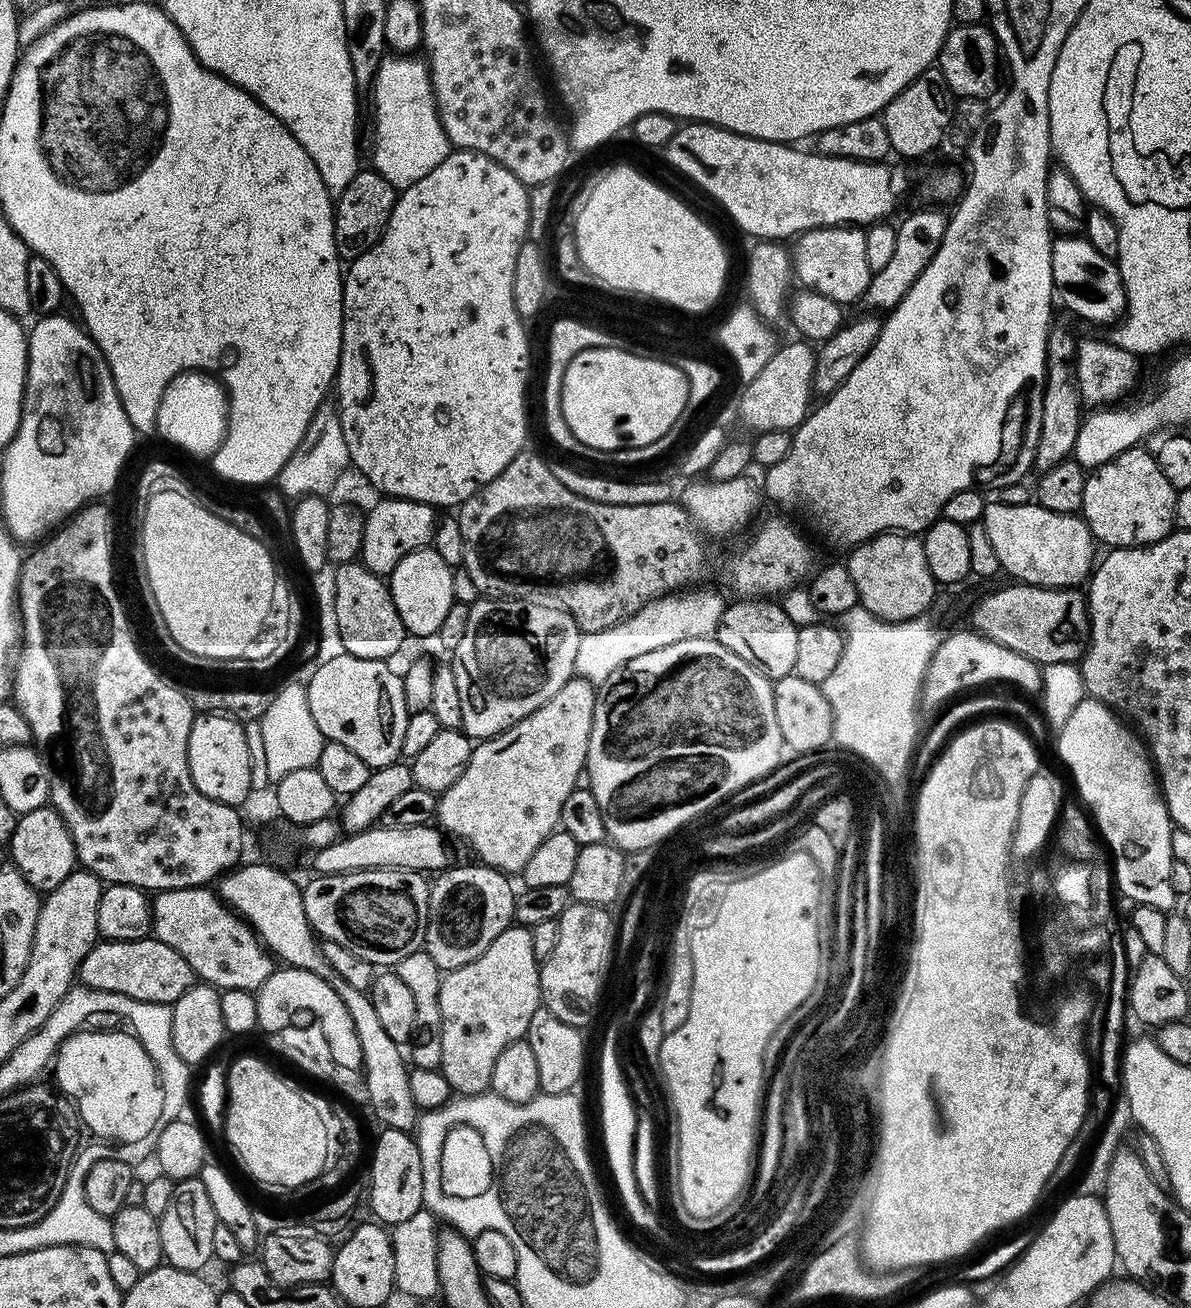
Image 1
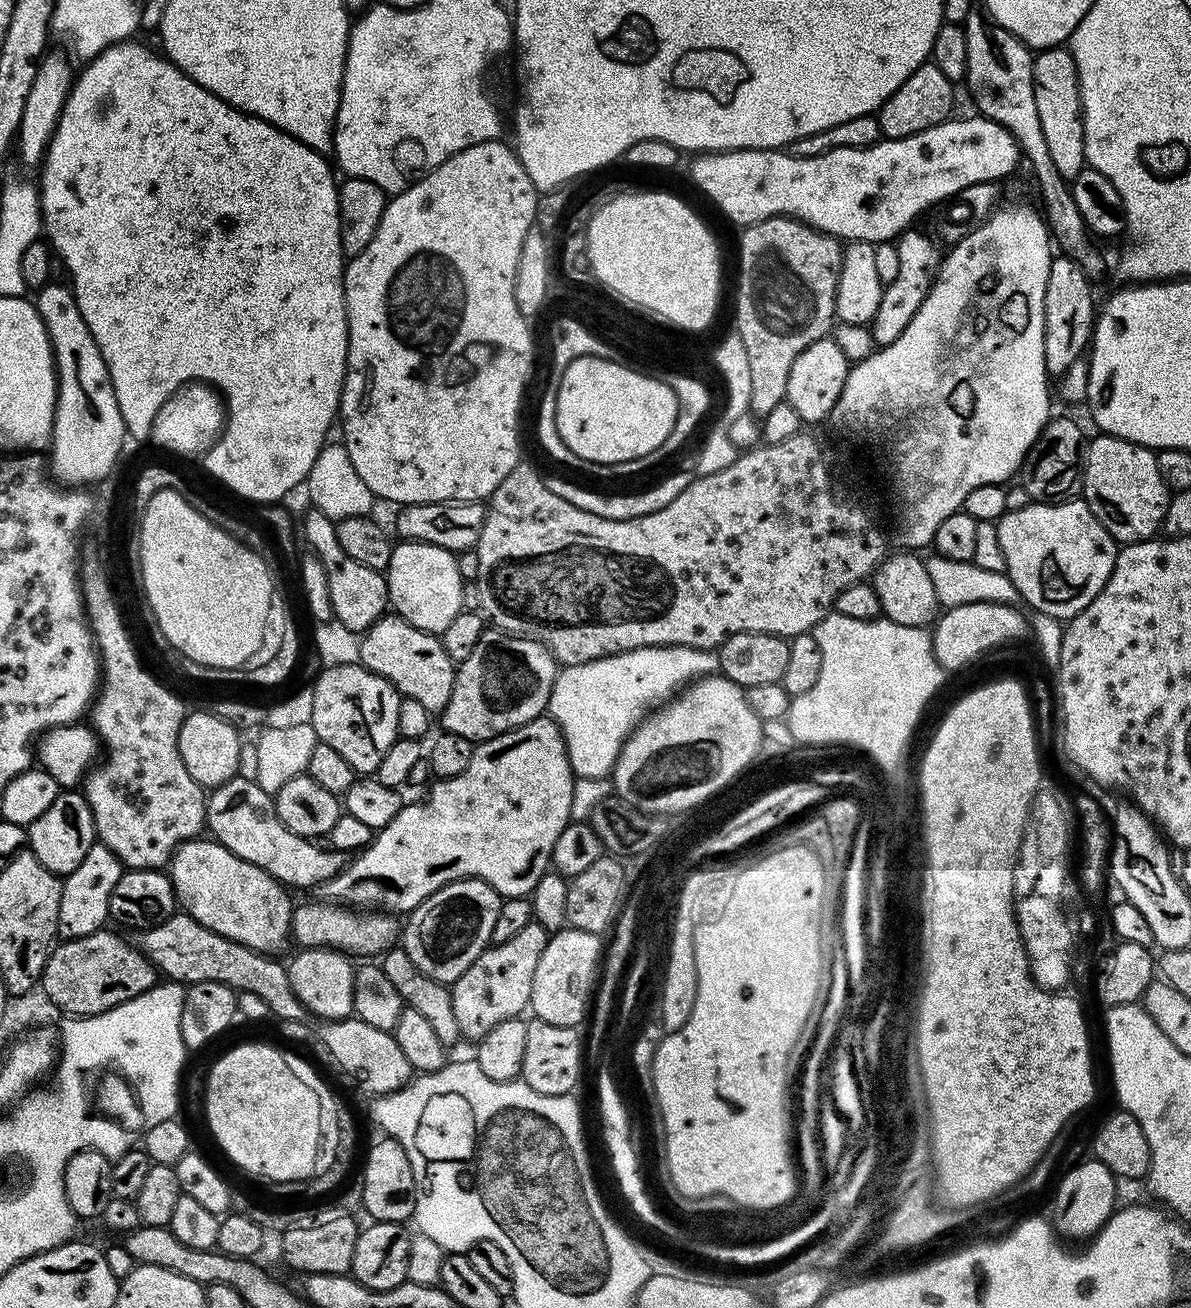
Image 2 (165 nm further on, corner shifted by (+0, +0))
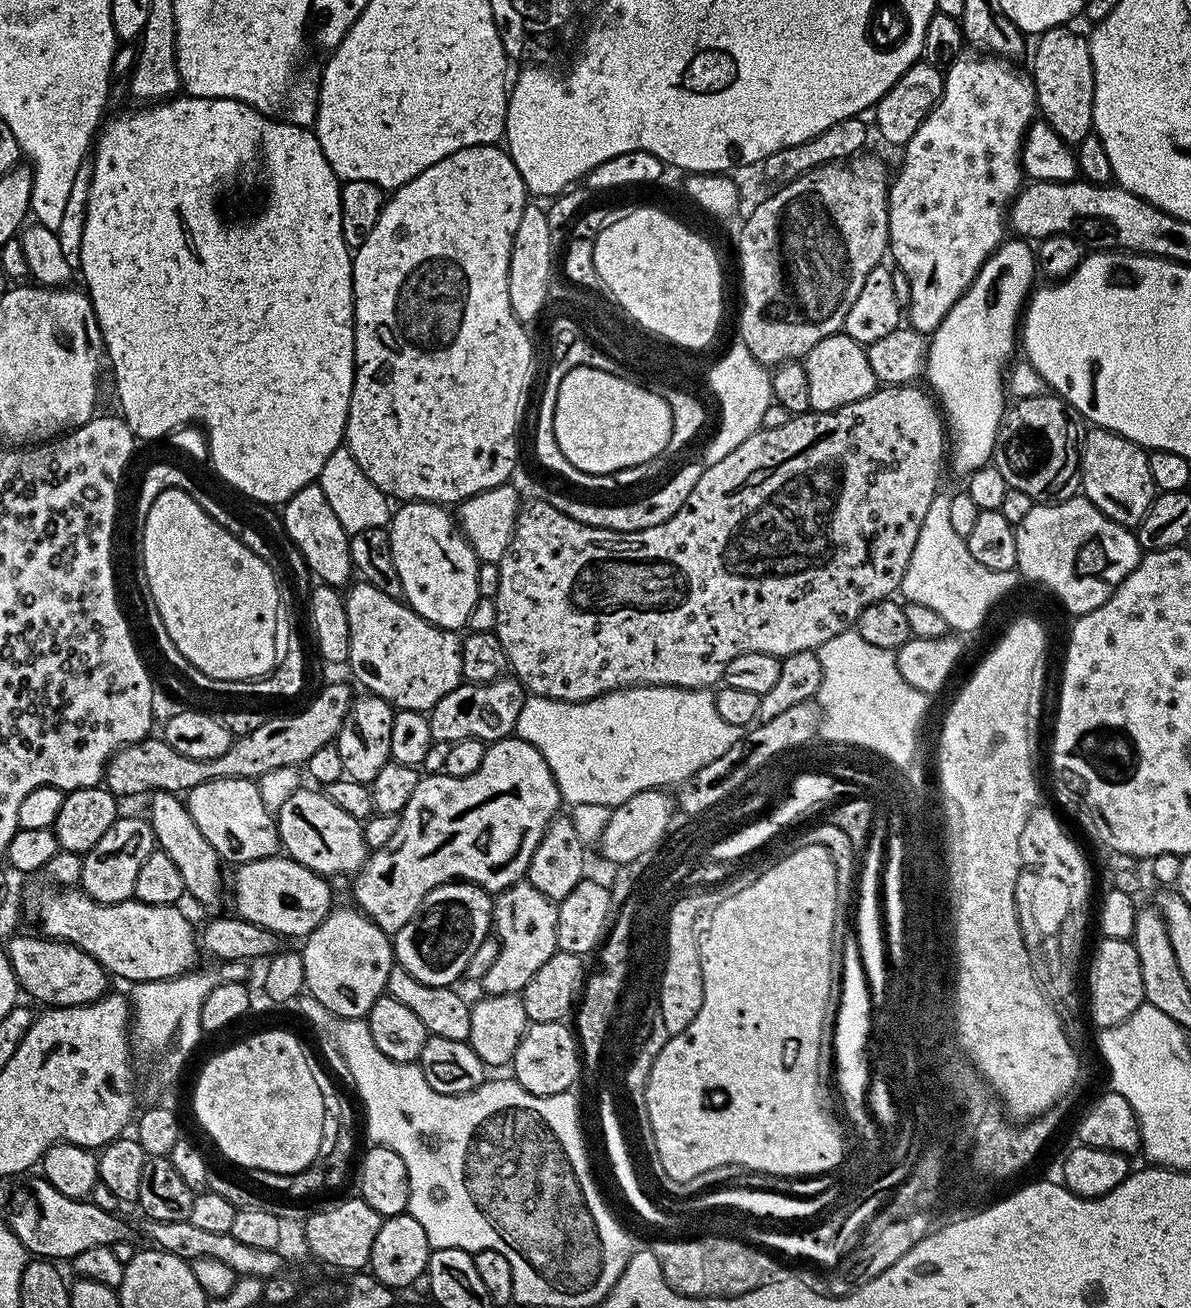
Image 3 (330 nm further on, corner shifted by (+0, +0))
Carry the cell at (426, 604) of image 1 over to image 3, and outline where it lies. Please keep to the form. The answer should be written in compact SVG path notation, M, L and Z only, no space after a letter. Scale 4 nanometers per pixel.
M423 500L404 502L399 507L393 511L387 530L390 550L394 550L394 566L398 566L398 578L402 578L403 599L422 619L436 627L463 629L470 610L481 599L478 590L481 563L476 559L476 551L468 545L447 507L425 504Z

